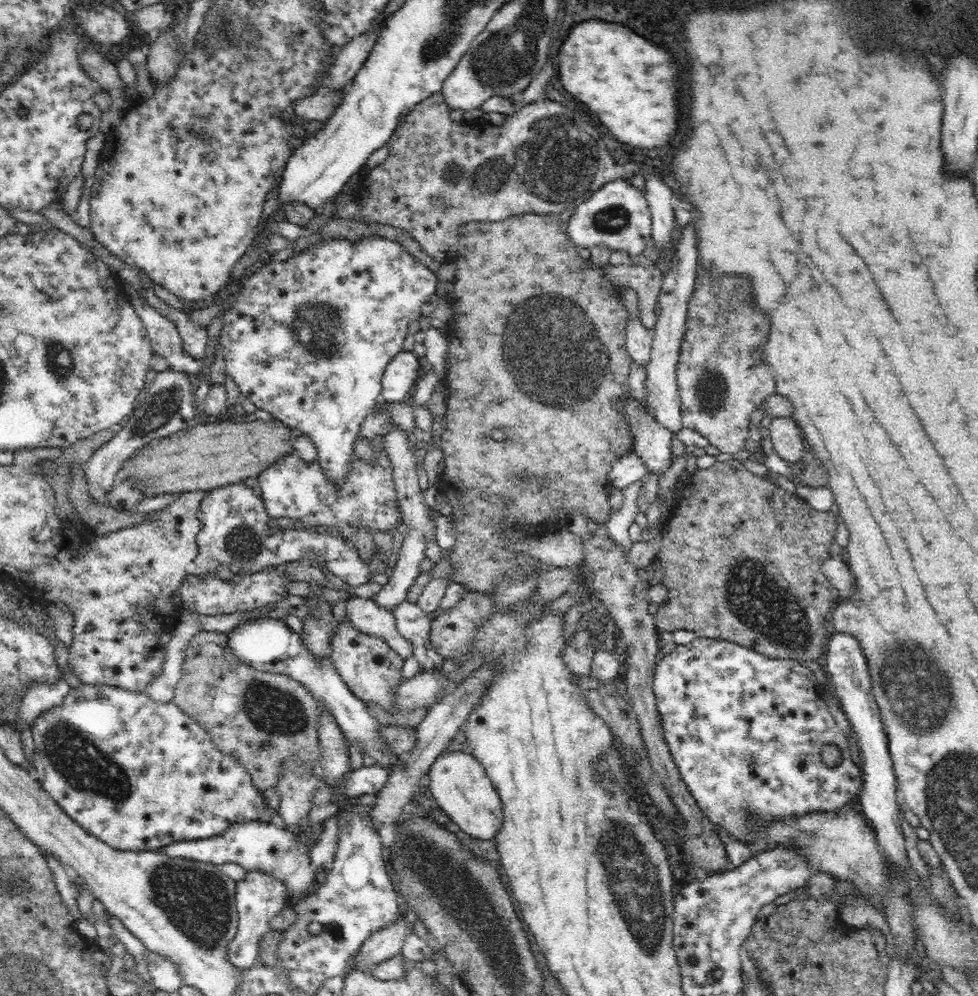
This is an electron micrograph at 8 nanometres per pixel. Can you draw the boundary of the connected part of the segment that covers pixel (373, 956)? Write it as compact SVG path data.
M398 920L392 926L386 926L384 930L374 932L360 948L356 958L352 960L350 970L364 970L370 972L372 966L386 962L398 954L402 954L402 946L408 938L410 926L406 924L406 920Z

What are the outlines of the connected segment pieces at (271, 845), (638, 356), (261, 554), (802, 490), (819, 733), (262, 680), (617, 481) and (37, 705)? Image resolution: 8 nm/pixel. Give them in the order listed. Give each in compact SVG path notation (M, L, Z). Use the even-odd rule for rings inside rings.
M332 814L328 820L320 824L320 830L312 838L300 838L286 828L282 828L278 822L262 824L260 820L242 820L242 824L234 824L224 832L224 836L216 838L200 838L200 840L182 840L174 842L168 848L160 848L156 852L168 854L170 858L186 858L206 864L224 866L226 862L242 866L246 872L262 872L266 876L272 876L280 880L286 886L288 902L298 902L312 894L312 886L316 880L322 878L332 866L334 856L338 850L338 836L340 836L340 818L338 814Z
M632 316L628 318L628 326L626 326L626 352L642 368L646 368L648 362L650 362L652 348L654 348L654 336L656 336L656 332L648 330L642 324L642 320L636 320Z
M230 484L222 488L210 490L210 496L202 500L202 506L198 508L198 520L202 522L202 528L198 532L198 558L194 560L192 570L206 578L210 574L218 572L220 564L228 564L234 574L256 574L270 566L280 566L286 562L308 562L312 568L326 568L336 578L348 582L350 586L358 588L360 584L368 582L370 572L384 572L388 558L380 552L380 548L374 550L372 562L362 562L358 550L354 544L342 540L340 536L330 534L318 534L310 530L282 530L274 536L266 532L268 512L264 506L264 500L256 496L256 492L240 484Z
M776 452L768 454L768 458L764 460L764 466L772 472L772 474L784 474L788 478L792 478L792 482L796 484L798 488L798 498L802 498L804 502L808 502L810 508L818 510L818 512L830 512L836 508L836 498L834 498L834 492L826 486L826 488L810 488L810 486L802 486L798 482L798 476L800 472L790 468L788 462L784 462Z
M694 638L694 642L690 642L686 646L676 646L670 654L660 658L660 662L656 666L656 674L654 674L654 694L656 694L658 712L662 716L664 738L666 738L670 752L672 752L676 768L680 770L686 786L694 794L700 810L706 812L706 816L710 818L712 824L726 830L730 834L730 838L736 838L744 844L752 844L754 836L760 834L756 824L762 824L762 822L776 824L776 820L782 816L796 816L796 814L808 814L808 812L836 812L838 808L848 804L864 788L864 776L854 766L852 756L850 756L850 748L848 748L850 742L844 738L834 716L830 714L828 702L824 700L824 688L818 684L814 670L808 668L806 664L800 664L796 660L768 658L766 654L760 654L752 648L746 648L746 646L740 646L736 642L728 642L728 640ZM824 746L836 746L842 752L842 762L838 766L828 766L824 762L824 758L822 758Z
M202 630L192 636L184 650L182 676L174 694L174 704L178 706L178 710L182 710L182 714L194 718L194 722L198 722L198 726L202 726L206 734L210 734L216 750L222 750L222 754L238 758L238 762L242 762L242 768L250 772L252 782L260 792L278 788L278 778L284 772L284 764L292 756L302 758L302 762L310 766L310 770L320 766L320 704L308 694L306 686L300 686L294 678L286 674L258 672L256 668L234 656L234 650L228 646L228 634Z
M632 448L626 456L618 458L618 460L612 464L612 468L610 468L610 484L612 484L614 488L626 490L626 488L632 486L634 482L644 480L646 474L648 474L646 464L642 462L642 458L640 458L640 456L634 452L634 448Z
M64 678L58 680L54 686L32 684L32 686L30 686L30 692L28 692L28 696L26 696L26 702L24 702L22 708L20 708L20 714L22 714L24 720L32 726L34 720L36 720L42 712L46 712L46 710L62 704L62 700L70 694L70 690L72 690L72 686L68 686L68 682L66 682Z

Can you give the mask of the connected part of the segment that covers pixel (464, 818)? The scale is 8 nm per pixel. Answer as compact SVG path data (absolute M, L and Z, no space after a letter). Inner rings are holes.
M450 750L442 754L426 774L426 784L438 802L438 806L450 816L458 828L474 838L492 840L502 830L502 800L496 792L490 776L486 774L486 768L482 762L478 762L470 752L466 750Z

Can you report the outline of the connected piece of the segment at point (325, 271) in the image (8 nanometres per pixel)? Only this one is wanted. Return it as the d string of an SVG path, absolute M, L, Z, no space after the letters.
M366 238L360 242L350 240L330 240L322 242L314 248L314 258L308 264L300 264L300 254L288 258L286 262L274 262L266 260L256 270L248 272L246 288L240 292L238 304L226 312L222 320L222 334L220 334L220 352L226 364L226 372L232 376L232 380L240 386L242 398L252 400L258 410L268 410L276 420L286 424L290 430L298 430L298 434L306 434L312 438L316 450L318 450L318 464L324 470L328 482L334 482L334 486L342 484L346 476L350 474L352 460L354 460L354 442L360 436L362 424L374 410L374 406L382 400L382 378L388 368L388 364L404 352L404 340L408 336L408 324L412 320L420 320L422 306L426 300L434 294L438 286L438 274L434 274L422 260L414 258L412 254L406 254L400 244L384 240L384 238Z

